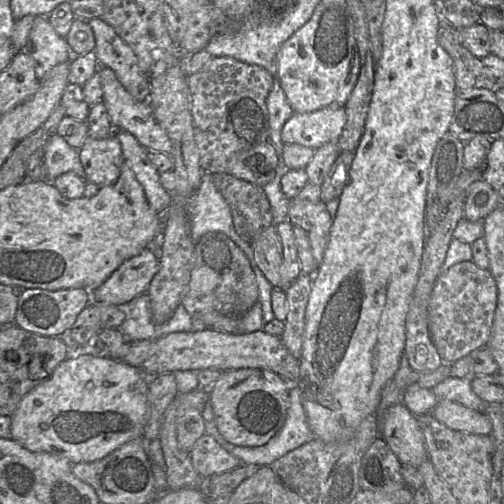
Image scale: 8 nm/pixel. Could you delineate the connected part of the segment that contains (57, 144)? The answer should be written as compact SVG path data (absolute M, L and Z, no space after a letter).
M53 134L47 141L44 151L47 180L53 182L59 175L73 172L85 178L85 171L80 162L79 151L71 147L64 138Z

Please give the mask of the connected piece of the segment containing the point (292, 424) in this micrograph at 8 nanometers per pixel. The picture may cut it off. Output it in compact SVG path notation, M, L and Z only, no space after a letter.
M297 385L290 386L289 407L283 426L266 444L262 446L237 446L225 440L217 428L212 405L210 403L210 398L209 401L205 404L201 413L205 424L205 434L212 436L225 450L227 450L233 456L237 457L244 465L256 465L259 467L270 466L280 457L284 456L288 452L300 447L301 445L309 442L314 438L309 428L305 411L301 404L300 387Z

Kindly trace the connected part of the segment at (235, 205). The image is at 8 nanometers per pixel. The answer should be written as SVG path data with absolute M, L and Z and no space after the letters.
M214 173L211 179L229 204L234 228L243 240L253 243L263 230L275 223L262 187L230 173Z

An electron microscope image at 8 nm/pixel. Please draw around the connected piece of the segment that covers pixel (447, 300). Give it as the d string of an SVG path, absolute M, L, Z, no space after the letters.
M463 261L442 271L434 285L428 306L428 326L434 345L445 363L453 363L485 347L497 306L498 288L489 269Z

